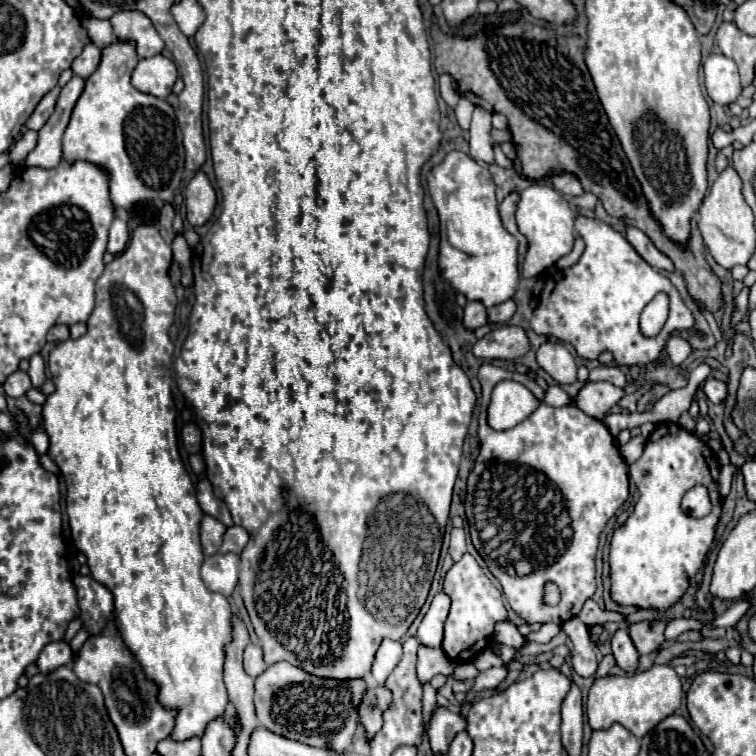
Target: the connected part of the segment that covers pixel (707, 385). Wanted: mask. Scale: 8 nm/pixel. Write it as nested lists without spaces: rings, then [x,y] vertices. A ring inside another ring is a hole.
[[[708,378],[708,380],[702,384],[702,390],[704,390],[704,394],[708,396],[708,400],[714,402],[714,404],[724,402],[724,398],[726,398],[726,382],[722,382],[722,380]]]

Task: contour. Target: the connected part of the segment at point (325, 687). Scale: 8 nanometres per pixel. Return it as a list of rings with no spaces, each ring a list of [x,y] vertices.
[[[288,662],[268,666],[264,674],[256,678],[256,716],[260,726],[286,736],[290,740],[314,746],[332,748],[344,754],[358,726],[358,704],[362,700],[364,680],[326,680],[312,676]]]

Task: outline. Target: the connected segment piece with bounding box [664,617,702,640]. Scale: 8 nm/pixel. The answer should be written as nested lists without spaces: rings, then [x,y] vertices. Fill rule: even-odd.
[[[677,618],[666,626],[664,636],[666,636],[666,640],[675,640],[682,633],[686,632],[686,630],[700,630],[700,628],[702,628],[702,624],[694,622],[693,619]],[[672,632],[674,632],[674,634],[672,634]]]

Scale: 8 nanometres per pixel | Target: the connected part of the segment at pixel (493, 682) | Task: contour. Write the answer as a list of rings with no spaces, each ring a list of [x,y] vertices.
[[[500,666],[500,668],[490,668],[484,670],[476,676],[474,680],[474,690],[484,690],[484,688],[496,688],[498,684],[502,684],[508,676],[508,668]]]

